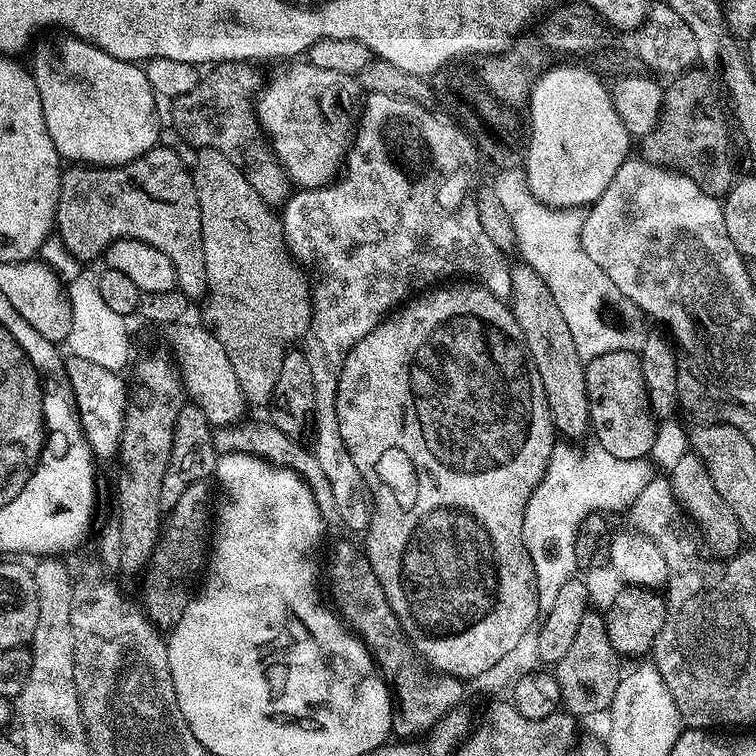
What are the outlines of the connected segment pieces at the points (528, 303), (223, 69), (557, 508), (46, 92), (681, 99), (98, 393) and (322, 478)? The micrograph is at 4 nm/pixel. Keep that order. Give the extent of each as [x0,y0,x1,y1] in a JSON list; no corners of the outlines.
[[510,266,588,441],[171,62,290,206],[522,442,650,613],[30,34,158,168],[642,66,738,198],[64,354,128,459],[213,422,339,521]]

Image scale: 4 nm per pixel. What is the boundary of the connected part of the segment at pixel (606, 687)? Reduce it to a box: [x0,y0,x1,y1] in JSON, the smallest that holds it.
[554,610,622,718]

